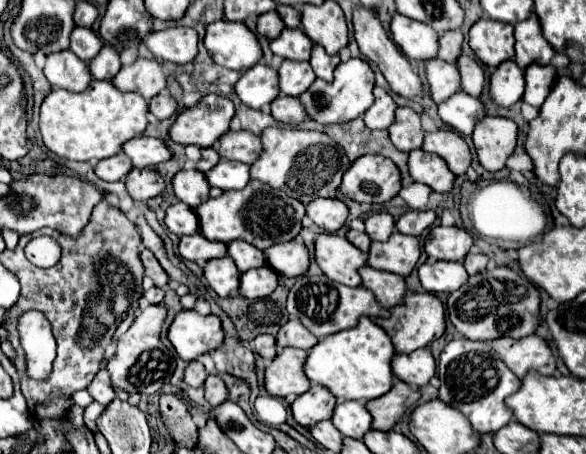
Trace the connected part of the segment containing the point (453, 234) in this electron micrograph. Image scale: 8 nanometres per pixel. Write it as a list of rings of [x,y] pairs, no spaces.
[[[434,226],[426,238],[424,252],[428,258],[434,260],[452,260],[460,262],[472,248],[474,240],[464,228],[446,228],[446,226]]]

